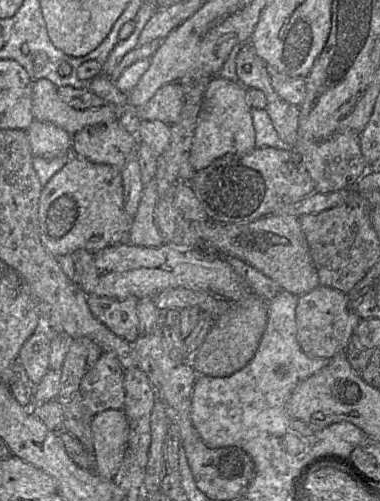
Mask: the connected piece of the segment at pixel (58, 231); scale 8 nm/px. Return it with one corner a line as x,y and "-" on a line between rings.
75,155
43,187
38,214
41,242
57,258
78,249
95,253
127,241
134,220
124,209
121,170

